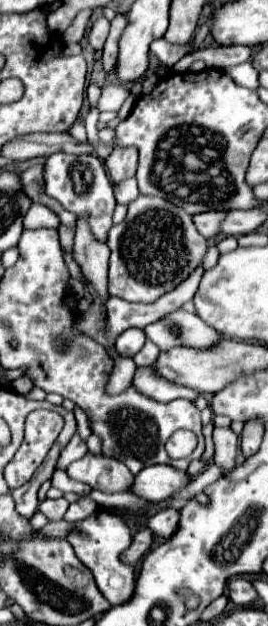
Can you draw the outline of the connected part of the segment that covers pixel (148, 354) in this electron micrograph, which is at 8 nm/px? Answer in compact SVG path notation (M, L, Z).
M150 339L146 341L146 345L136 353L133 357L134 363L136 363L137 367L150 367L156 359L154 359L154 349L156 349L156 357L160 355L160 349L154 345L154 343L150 343Z

